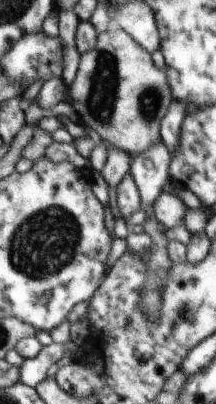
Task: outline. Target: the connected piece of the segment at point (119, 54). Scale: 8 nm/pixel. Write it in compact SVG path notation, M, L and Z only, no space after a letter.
M124 29L97 34L97 46L81 55L76 78L68 87L66 96L66 102L77 112L79 118L88 128L98 132L106 145L112 145L132 157L161 142L161 122L167 115L172 100L167 74L154 65L151 54Z

